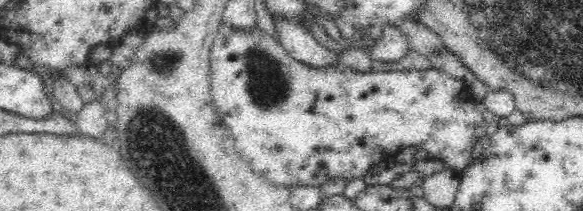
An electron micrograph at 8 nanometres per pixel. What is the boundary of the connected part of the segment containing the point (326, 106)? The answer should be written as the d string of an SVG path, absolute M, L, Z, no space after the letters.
M221 22L219 25L209 57L211 94L216 112L220 115L221 121L224 121L229 131L232 132L238 153L248 162L254 173L269 182L285 187L314 186L317 188L324 185L328 179L336 179L336 177L342 177L349 182L352 179L364 177L372 167L378 165L381 161L394 160L398 152L412 145L418 145L420 149L427 149L430 157L442 162L443 169L460 171L471 162L472 151L474 151L478 139L476 129L485 123L485 119L476 109L476 103L469 95L469 87L465 79L452 77L450 74L432 67L424 70L409 69L381 72L372 70L371 72L362 72L356 68L346 67L337 61L327 66L312 66L290 56L281 43L264 29L252 28L252 31L247 30L230 26L226 22Z

